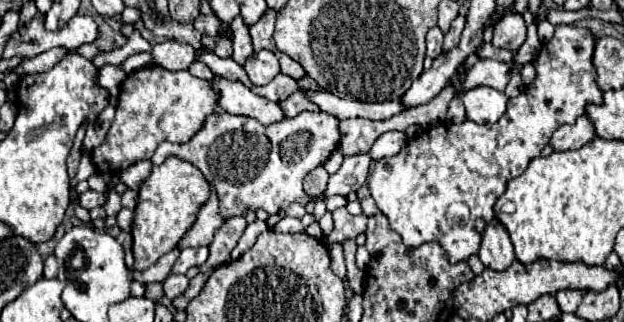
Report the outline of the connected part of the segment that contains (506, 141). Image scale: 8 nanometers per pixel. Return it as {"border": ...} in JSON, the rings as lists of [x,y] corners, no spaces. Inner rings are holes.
{"border":[[[557,25],[553,39],[541,45],[537,57],[533,59],[533,67],[537,71],[535,79],[523,89],[521,95],[509,99],[507,111],[497,123],[477,125],[473,121],[463,121],[455,125],[445,121],[437,127],[425,129],[417,139],[411,139],[397,155],[379,159],[373,165],[373,173],[369,179],[371,197],[387,215],[393,231],[401,235],[407,247],[419,247],[423,243],[437,241],[447,251],[447,257],[453,263],[467,261],[471,255],[477,255],[483,231],[489,221],[493,221],[493,205],[497,197],[505,191],[507,181],[519,177],[527,169],[529,161],[541,155],[557,127],[565,123],[575,123],[579,115],[585,115],[587,105],[601,105],[603,91],[597,87],[595,81],[597,73],[593,67],[593,49],[595,37],[589,29],[575,25]],[[453,203],[467,205],[469,219],[457,219],[461,221],[457,225],[453,219],[447,219],[447,209]]]}

